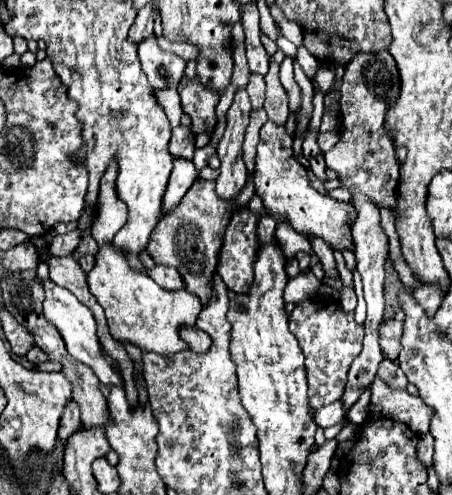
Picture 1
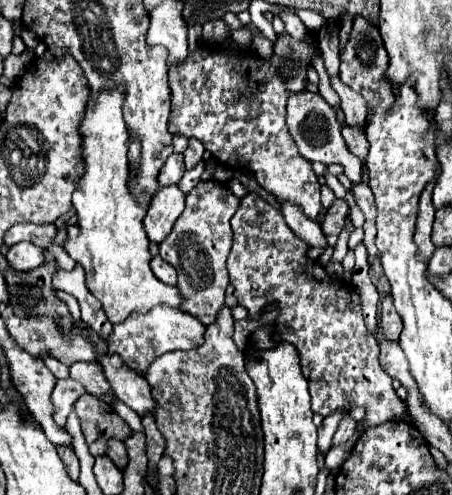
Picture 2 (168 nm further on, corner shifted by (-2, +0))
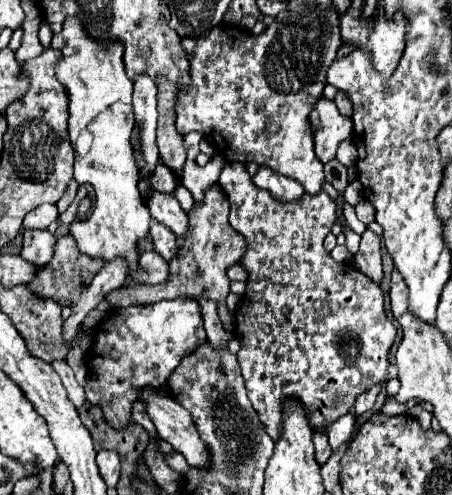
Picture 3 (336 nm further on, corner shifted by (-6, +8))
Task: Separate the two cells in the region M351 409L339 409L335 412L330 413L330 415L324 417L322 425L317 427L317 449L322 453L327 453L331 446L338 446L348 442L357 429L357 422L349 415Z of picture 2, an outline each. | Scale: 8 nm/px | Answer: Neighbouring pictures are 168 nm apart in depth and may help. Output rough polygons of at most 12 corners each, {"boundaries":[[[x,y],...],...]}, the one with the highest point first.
{"boundaries":[[[339,409],[317,427],[317,449],[327,453],[331,441],[351,409]],[[350,415],[341,420],[331,446],[348,442],[357,430]]]}

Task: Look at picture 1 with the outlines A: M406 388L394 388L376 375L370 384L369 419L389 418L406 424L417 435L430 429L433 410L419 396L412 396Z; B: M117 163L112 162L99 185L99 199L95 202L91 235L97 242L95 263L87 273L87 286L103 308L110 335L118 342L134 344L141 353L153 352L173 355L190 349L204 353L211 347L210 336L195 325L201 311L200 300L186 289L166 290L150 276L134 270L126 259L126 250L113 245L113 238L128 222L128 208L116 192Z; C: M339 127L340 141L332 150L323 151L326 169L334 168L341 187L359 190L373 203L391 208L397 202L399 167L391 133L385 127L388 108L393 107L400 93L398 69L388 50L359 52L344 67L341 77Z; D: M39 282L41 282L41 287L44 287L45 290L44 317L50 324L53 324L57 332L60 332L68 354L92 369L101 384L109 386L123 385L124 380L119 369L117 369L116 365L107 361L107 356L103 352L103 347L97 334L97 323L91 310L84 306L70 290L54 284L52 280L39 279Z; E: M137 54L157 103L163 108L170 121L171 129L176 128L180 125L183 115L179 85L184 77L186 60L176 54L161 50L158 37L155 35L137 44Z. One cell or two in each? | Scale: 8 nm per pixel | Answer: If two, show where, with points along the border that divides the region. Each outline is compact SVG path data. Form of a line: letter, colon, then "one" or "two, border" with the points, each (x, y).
A: one
B: two, border (195, 325), (185, 325), (178, 333), (189, 348)
C: one
D: one
E: one

